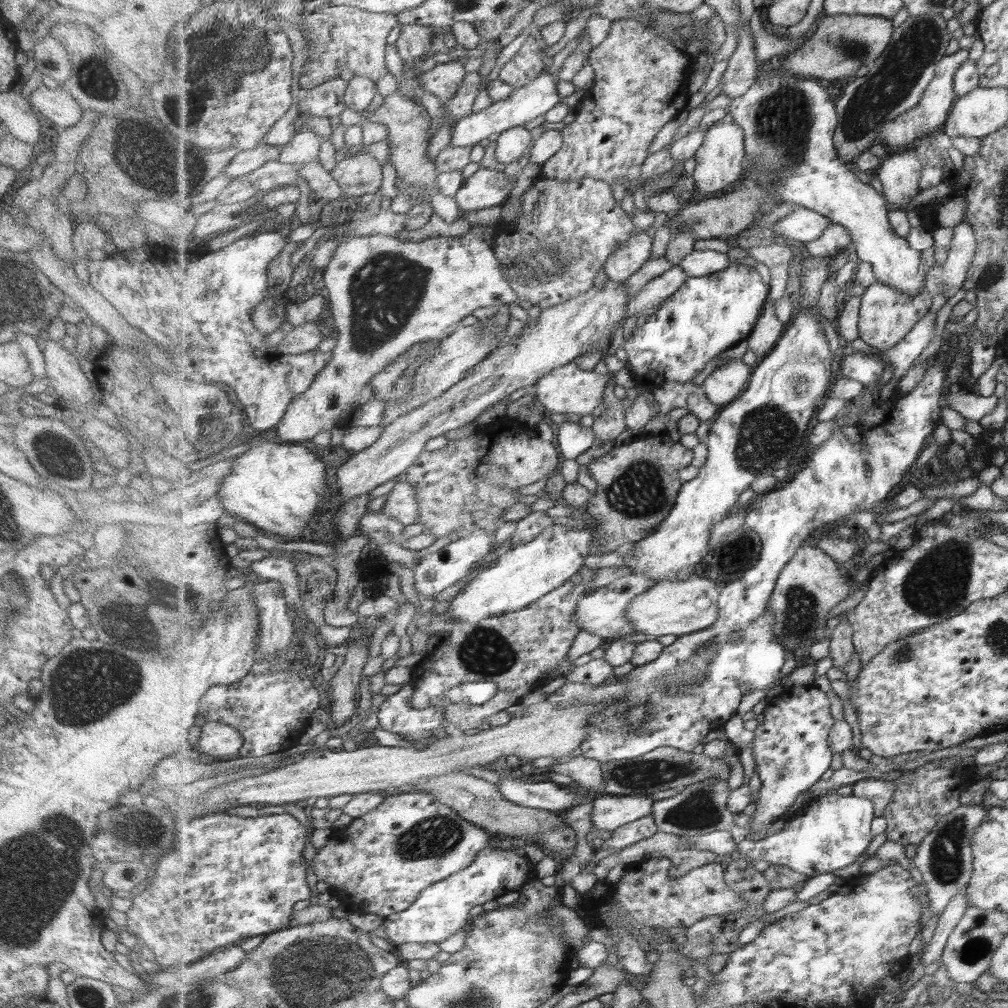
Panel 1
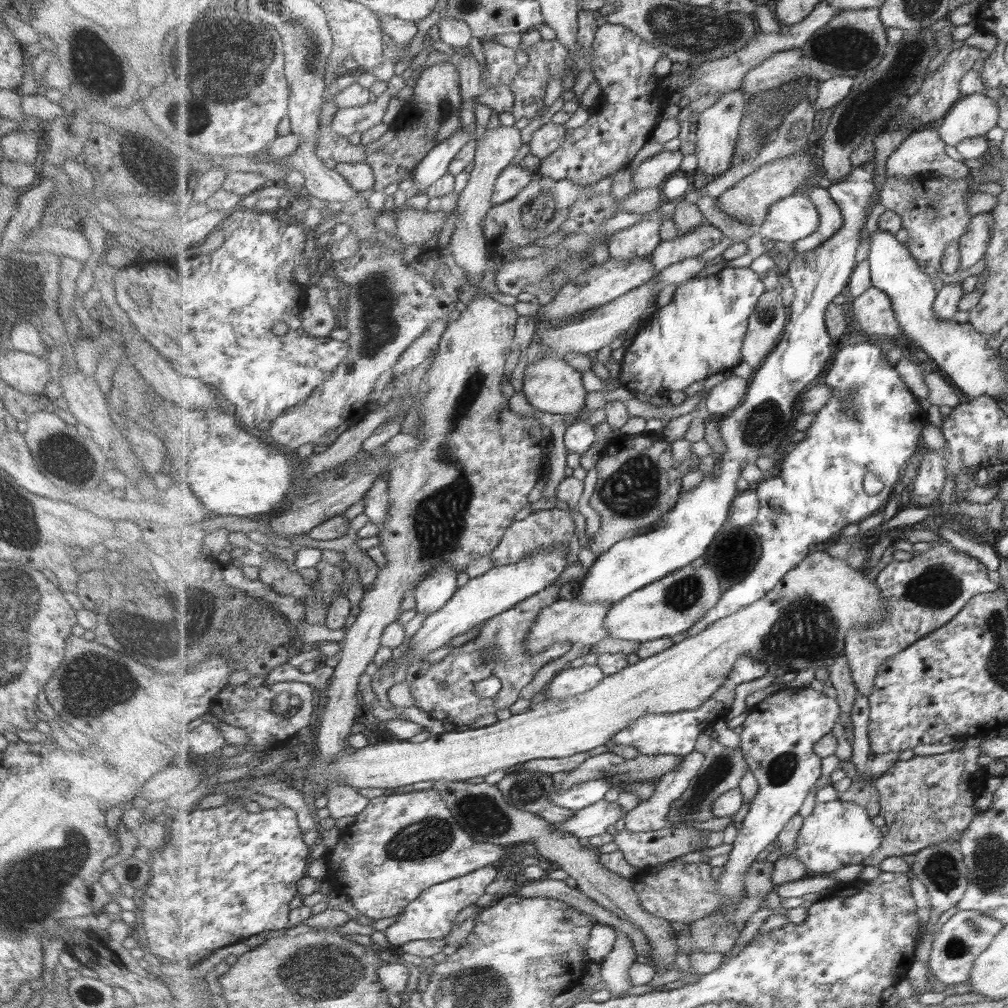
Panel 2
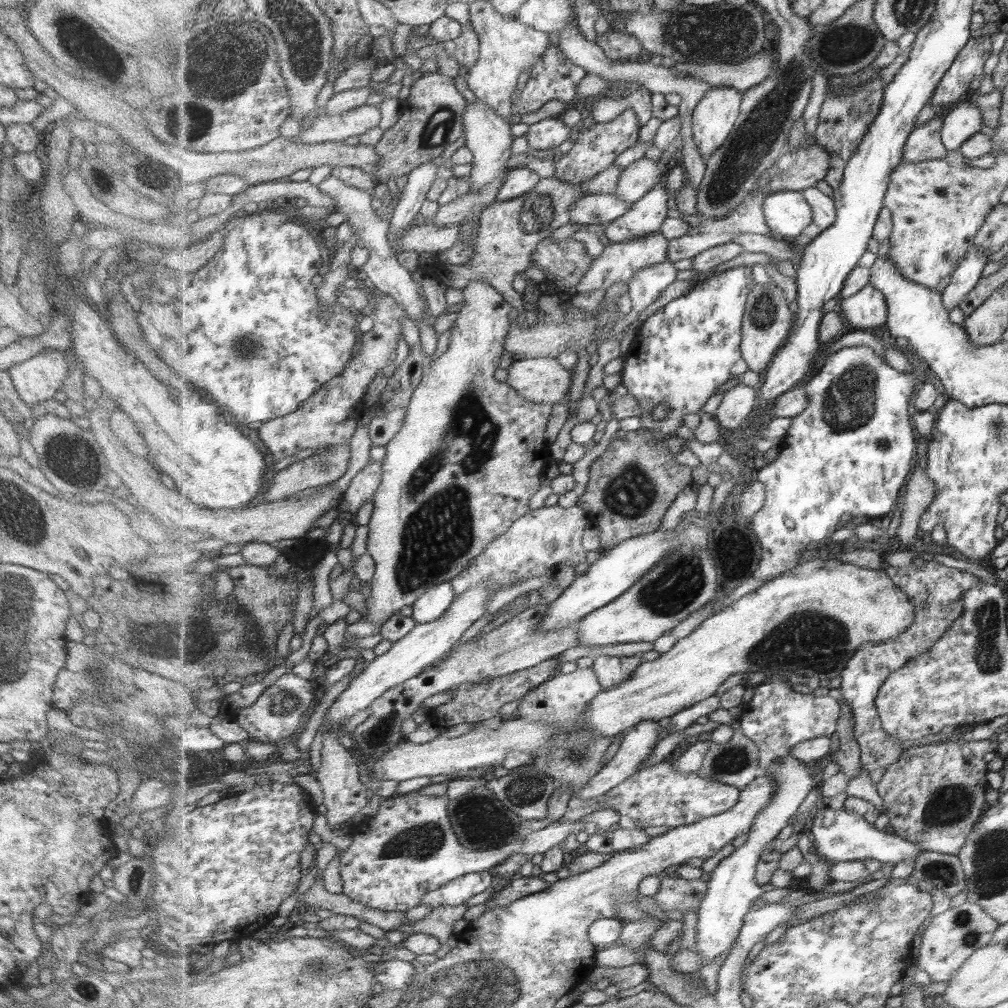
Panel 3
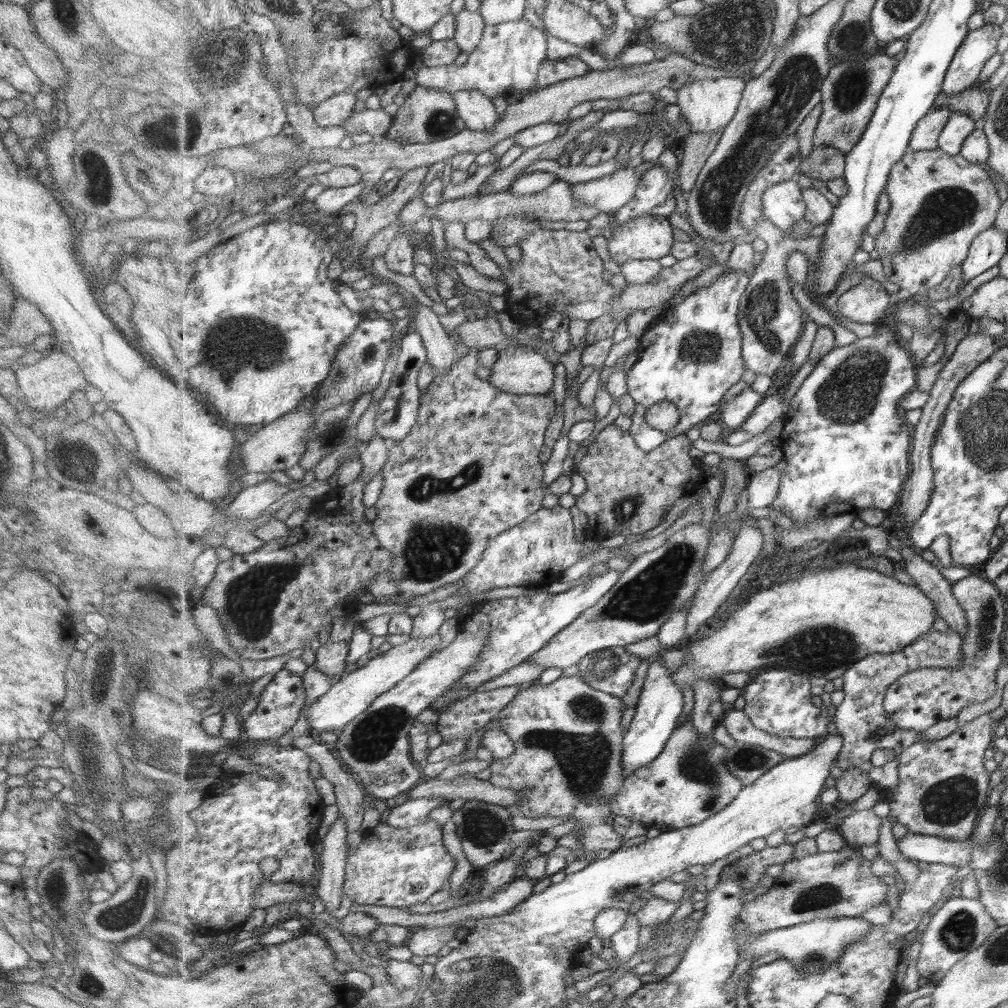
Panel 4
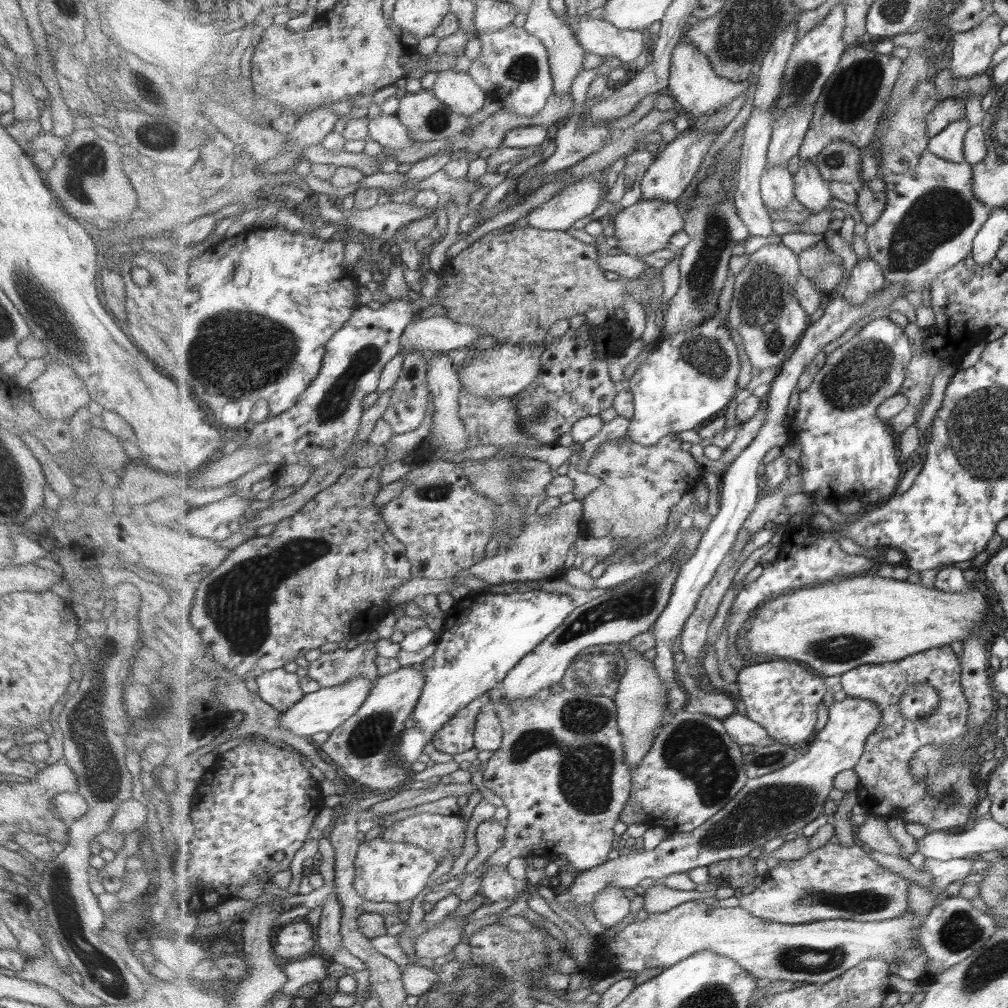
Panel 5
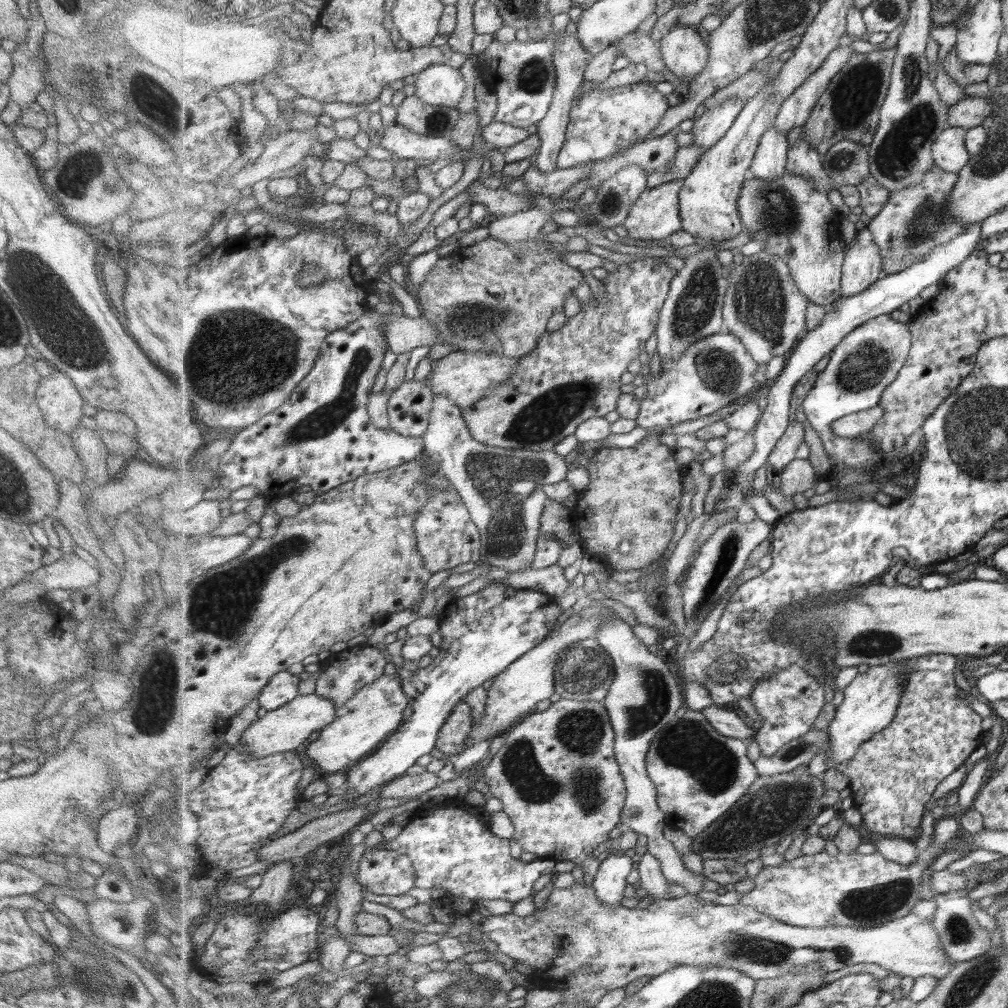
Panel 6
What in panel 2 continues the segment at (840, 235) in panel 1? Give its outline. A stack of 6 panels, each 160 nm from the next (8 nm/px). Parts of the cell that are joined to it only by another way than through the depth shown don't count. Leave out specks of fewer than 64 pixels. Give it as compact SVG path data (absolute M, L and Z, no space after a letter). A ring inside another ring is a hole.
M817 185L811 188L808 197L818 208L820 223L819 228L813 231L813 234L795 243L795 251L797 254L804 254L815 250L815 248L821 248L827 240L831 240L831 237L837 235L845 224L840 206L833 200L828 188L820 188Z

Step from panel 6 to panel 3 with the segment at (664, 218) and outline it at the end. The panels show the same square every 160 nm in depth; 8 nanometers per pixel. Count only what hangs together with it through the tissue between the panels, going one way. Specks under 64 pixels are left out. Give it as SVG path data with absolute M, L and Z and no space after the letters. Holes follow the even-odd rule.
M661 232L639 237L629 242L611 242L610 246L605 247L604 251L593 260L591 269L582 278L575 293L583 294L591 292L591 290L599 290L599 288L606 289L613 286L615 282L628 283L643 268L651 268L651 266L668 261L669 248L669 240Z

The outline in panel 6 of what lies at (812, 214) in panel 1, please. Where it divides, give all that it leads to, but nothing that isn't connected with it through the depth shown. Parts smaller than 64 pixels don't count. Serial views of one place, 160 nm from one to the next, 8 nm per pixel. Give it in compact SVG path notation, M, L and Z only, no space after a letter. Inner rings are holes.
M772 127L765 132L761 140L749 175L761 178L761 180L769 180L769 182L785 176L788 173L786 164L789 152L787 134Z

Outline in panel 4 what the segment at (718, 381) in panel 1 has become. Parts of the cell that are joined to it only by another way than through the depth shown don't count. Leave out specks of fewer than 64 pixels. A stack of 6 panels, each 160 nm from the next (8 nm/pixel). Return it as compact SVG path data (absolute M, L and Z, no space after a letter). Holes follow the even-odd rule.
M745 388L739 394L722 403L722 421L733 431L741 428L755 409L764 401L753 388Z

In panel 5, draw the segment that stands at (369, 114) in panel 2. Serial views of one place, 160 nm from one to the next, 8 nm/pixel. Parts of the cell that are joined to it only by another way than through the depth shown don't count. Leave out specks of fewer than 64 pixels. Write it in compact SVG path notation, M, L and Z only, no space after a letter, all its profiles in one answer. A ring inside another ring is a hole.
M379 114L376 118L368 120L370 139L379 143L385 149L407 149L415 145L409 129L399 118Z

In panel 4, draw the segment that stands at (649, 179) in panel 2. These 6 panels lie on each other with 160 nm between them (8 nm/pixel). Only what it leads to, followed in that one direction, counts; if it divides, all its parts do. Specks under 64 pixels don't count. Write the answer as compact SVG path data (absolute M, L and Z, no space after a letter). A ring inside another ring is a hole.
M635 167L622 168L615 174L572 186L573 197L608 214L613 210L618 211L635 198L644 176L638 175L637 178Z

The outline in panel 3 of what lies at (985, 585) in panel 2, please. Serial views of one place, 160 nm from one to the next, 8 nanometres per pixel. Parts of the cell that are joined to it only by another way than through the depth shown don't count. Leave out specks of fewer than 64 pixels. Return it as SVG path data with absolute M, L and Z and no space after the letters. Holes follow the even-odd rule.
M924 561L921 566L910 564L906 567L893 567L887 565L885 571L894 580L894 584L911 598L911 604L915 604L914 624L893 641L889 640L881 644L863 643L840 674L841 695L851 707L853 721L855 721L853 733L861 747L862 764L869 771L877 770L877 768L887 769L898 762L904 753L903 742L891 736L883 728L876 703L883 684L886 683L887 678L911 660L931 651L937 641L947 635L951 625L963 615L965 610L963 596L971 591L971 588L977 588L981 584L981 578L949 568L937 561Z

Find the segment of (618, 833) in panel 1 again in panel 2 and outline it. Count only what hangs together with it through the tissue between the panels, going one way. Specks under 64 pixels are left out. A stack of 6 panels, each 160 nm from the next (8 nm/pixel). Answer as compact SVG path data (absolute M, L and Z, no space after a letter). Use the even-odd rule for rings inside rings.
M697 750L684 756L675 770L662 776L655 794L649 800L642 801L625 814L625 828L633 832L651 832L669 827L668 814L672 803L689 788L705 759L705 754Z

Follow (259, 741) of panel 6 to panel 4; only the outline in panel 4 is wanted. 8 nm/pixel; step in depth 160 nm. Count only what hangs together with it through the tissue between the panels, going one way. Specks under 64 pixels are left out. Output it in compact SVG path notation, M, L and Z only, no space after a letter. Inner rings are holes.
M438 633L431 637L410 638L405 644L397 645L387 653L377 655L361 668L350 669L341 679L334 680L329 692L312 704L306 712L311 733L341 731L350 725L354 718L366 712L375 699L395 688L401 680L407 679L407 676L411 676L415 668L423 664L423 660L435 656L439 641Z

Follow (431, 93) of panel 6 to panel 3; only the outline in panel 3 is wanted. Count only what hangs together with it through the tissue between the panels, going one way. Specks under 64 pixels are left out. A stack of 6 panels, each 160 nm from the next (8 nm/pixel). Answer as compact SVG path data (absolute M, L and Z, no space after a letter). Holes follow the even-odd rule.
M479 98L467 106L463 114L463 125L465 125L464 137L466 146L473 152L474 162L472 163L471 192L481 192L487 188L487 184L493 184L499 176L507 172L507 160L511 158L511 146L513 146L512 125L503 116L499 116L493 108L489 108L484 100Z

